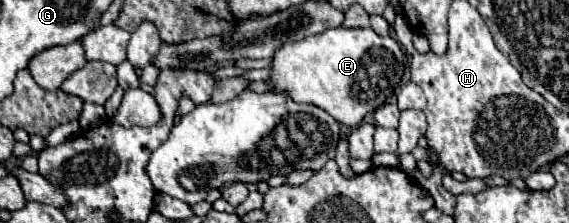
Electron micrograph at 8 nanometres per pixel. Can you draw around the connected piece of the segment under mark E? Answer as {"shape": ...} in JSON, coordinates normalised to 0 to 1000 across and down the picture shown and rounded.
{"shape":[[[580,126],[485,224],[475,359],[485,413],[503,413],[517,457],[552,466],[619,574],[692,422],[707,332],[710,242],[689,161],[664,161],[654,126]]]}

